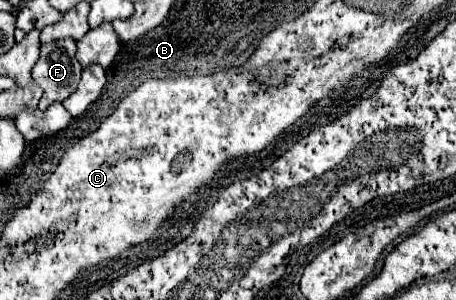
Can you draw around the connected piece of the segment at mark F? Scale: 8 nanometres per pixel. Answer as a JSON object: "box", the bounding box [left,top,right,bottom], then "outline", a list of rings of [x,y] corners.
{"box":[33,39,81,109],"outline":[[[59,39],[47,45],[41,45],[39,61],[33,67],[33,79],[43,89],[43,97],[39,101],[39,109],[47,109],[53,101],[65,101],[81,81],[81,65],[75,59],[75,41],[73,39]]]}

